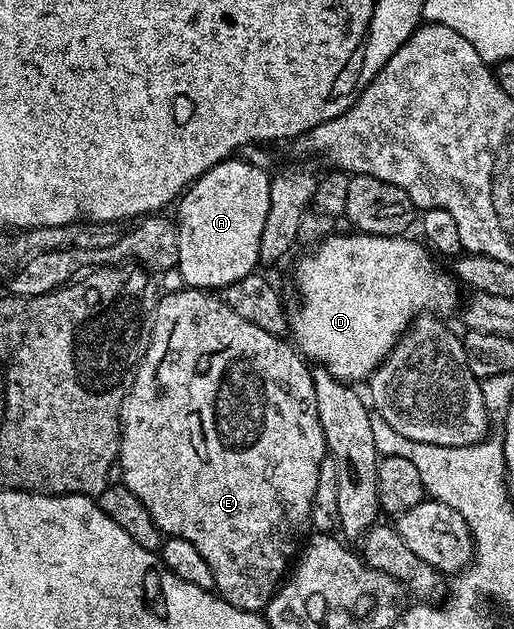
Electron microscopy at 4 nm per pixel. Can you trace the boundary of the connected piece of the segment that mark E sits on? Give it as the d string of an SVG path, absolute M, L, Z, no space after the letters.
M178 287L175 293L157 298L142 360L138 363L138 372L134 374L134 382L122 404L122 441L118 445L116 465L119 470L122 468L121 484L132 491L140 503L144 503L158 530L166 537L188 539L188 543L192 543L192 547L204 555L208 567L212 567L214 589L218 596L232 603L232 607L249 613L262 613L283 584L292 558L303 544L302 532L310 525L316 479L320 475L320 463L326 456L328 450L324 427L320 427L320 415L316 411L312 369L307 358L289 340L273 337L268 331L256 327L256 323L240 319L240 315L236 315L236 311L232 311L232 307L228 307L221 296L205 289Z

